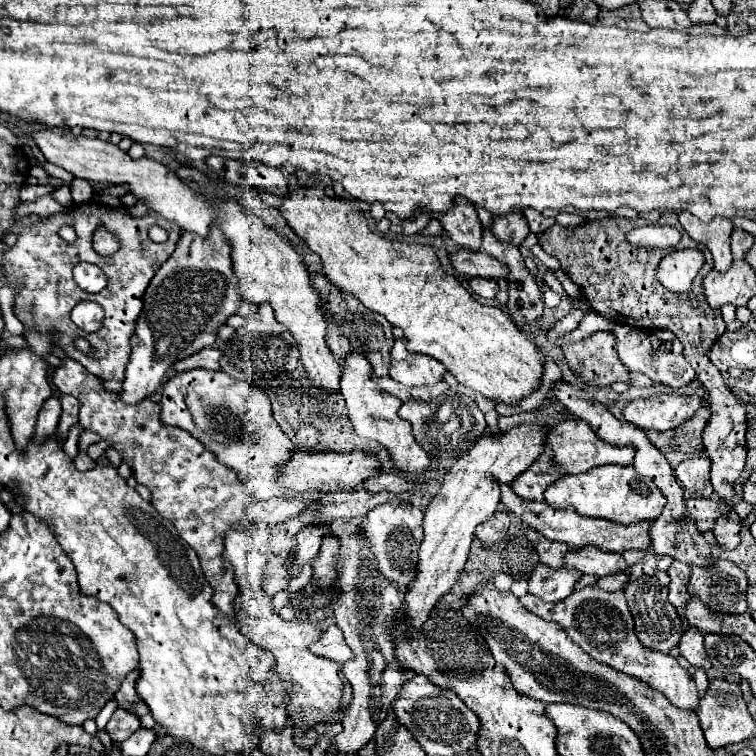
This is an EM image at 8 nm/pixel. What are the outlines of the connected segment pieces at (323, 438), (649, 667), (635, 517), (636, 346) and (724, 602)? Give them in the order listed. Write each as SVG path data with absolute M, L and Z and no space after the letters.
M270 310L258 312L262 312L262 316L270 316L266 318L266 324L262 324L262 328L260 324L256 324L254 318L248 318L246 324L234 334L230 344L222 344L222 370L236 380L258 384L270 396L274 418L278 426L284 430L284 434L288 434L288 438L294 442L294 446L308 448L310 452L336 452L336 454L362 450L378 458L382 472L394 472L386 448L378 446L378 442L366 442L356 438L340 392L336 390L336 394L334 392L328 394L328 390L314 390L306 374L300 374L298 370L300 350L290 330L286 330L286 326L282 326L276 318L272 318L274 314Z
M594 584L594 586L584 586L572 592L562 602L554 602L554 604L542 602L542 598L536 598L532 594L520 598L520 602L524 608L532 610L532 614L550 622L558 622L564 628L564 632L594 660L608 664L618 672L636 676L654 688L660 688L670 698L670 702L674 702L674 706L678 708L696 710L700 698L690 672L682 668L672 654L650 650L638 640L634 632L634 620L626 606L626 598L622 590L608 592L602 590L598 584Z
M594 466L584 474L576 476L562 476L554 484L550 484L544 492L544 500L550 502L554 508L566 508L574 506L578 514L606 518L618 524L630 524L640 520L656 520L662 514L662 508L666 504L666 498L662 492L650 482L650 478L638 476L632 466Z
M620 324L614 328L614 334L618 338L618 356L622 360L622 364L632 370L632 372L642 372L646 374L650 380L658 382L658 384L666 384L666 386L672 386L672 388L680 388L680 386L686 386L692 382L692 378L696 376L692 366L684 360L684 356L676 356L672 352L662 352L662 350L654 350L644 334L644 330L638 330L636 326L626 326L626 324Z
M714 560L712 566L691 565L691 572L688 592L698 594L710 610L722 614L742 614L748 610L748 578L736 564L728 564L726 560Z

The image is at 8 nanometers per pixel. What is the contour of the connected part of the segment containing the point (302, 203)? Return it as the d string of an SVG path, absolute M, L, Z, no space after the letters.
M290 186L288 194L282 196L282 206L278 210L294 234L320 256L326 278L340 290L356 296L368 310L384 314L392 326L400 326L408 340L410 352L428 354L440 360L460 384L496 402L518 406L528 394L540 390L548 354L540 344L536 344L536 334L516 326L514 320L500 308L482 306L476 302L456 276L444 272L432 246L394 242L374 234L368 226L368 218L362 212L350 210L346 202L326 196L324 188L320 186Z

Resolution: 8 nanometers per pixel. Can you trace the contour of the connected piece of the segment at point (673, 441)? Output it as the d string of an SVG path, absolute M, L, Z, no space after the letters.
M704 406L702 410L698 410L698 414L694 414L694 418L690 418L688 422L684 422L682 426L674 428L674 430L666 430L666 432L656 432L656 430L648 430L648 438L650 442L660 448L664 454L666 452L684 452L684 454L704 454L704 442L702 442L702 432L706 428L710 420L710 406Z

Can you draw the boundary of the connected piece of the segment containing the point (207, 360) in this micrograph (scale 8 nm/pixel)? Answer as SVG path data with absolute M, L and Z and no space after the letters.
M206 348L200 350L198 354L192 354L190 358L184 358L182 362L174 364L176 372L184 372L184 370L194 370L194 368L206 368L206 370L220 370L220 350L216 348Z

